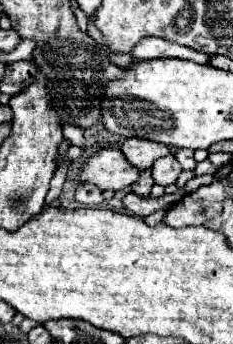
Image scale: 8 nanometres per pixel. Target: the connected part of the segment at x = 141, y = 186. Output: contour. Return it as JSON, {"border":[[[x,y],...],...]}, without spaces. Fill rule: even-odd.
{"border":[[[145,171],[145,173],[141,175],[141,179],[139,179],[137,183],[133,183],[133,185],[131,185],[133,193],[135,193],[135,195],[139,195],[139,197],[149,197],[151,187],[153,187],[153,177],[151,177],[151,171]]]}

